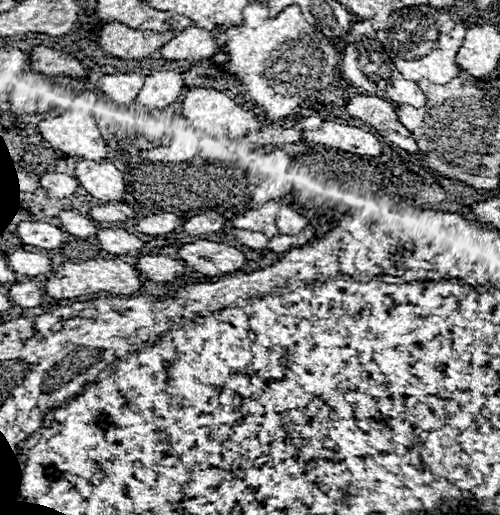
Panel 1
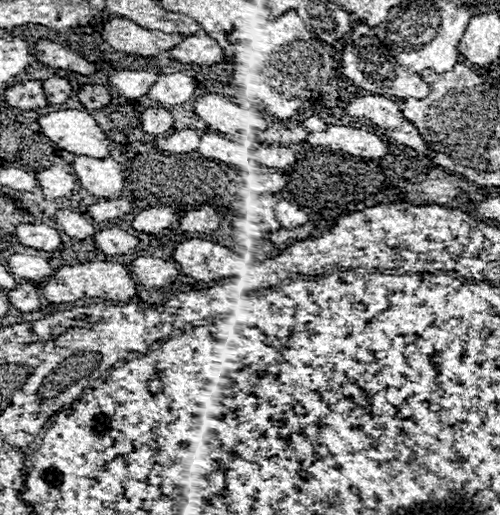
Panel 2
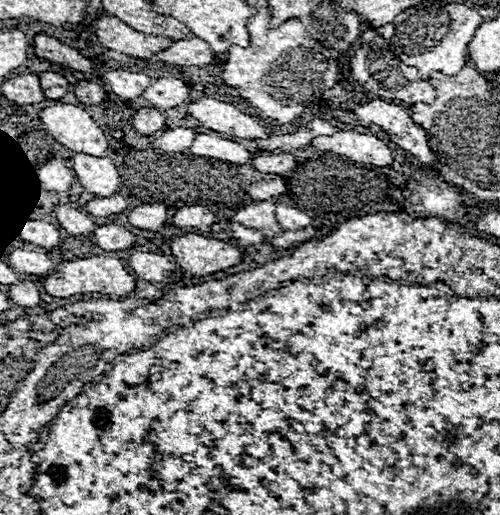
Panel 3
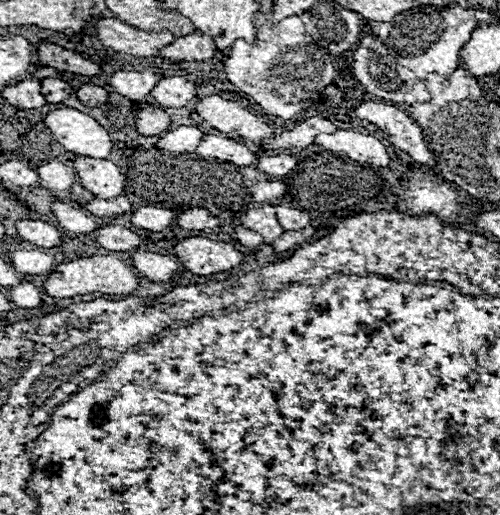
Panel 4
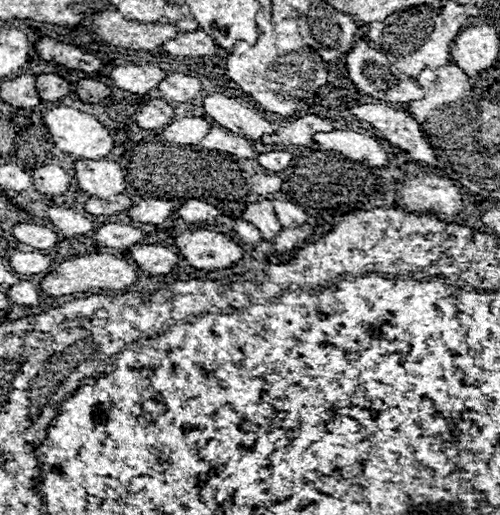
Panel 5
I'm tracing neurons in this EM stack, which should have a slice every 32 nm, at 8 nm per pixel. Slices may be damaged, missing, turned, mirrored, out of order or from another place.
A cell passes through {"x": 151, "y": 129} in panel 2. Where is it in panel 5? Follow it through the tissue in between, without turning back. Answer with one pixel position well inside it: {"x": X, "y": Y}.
{"x": 157, "y": 114}

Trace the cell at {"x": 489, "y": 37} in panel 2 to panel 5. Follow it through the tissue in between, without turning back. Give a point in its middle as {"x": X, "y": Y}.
{"x": 476, "y": 49}

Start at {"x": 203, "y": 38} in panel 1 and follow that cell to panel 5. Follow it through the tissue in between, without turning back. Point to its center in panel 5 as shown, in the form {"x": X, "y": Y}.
{"x": 199, "y": 43}

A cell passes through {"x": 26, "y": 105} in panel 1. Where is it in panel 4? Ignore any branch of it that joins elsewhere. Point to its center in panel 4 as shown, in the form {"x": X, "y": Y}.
{"x": 26, "y": 95}

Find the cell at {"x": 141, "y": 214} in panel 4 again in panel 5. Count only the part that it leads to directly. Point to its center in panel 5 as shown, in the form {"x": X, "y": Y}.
{"x": 150, "y": 211}

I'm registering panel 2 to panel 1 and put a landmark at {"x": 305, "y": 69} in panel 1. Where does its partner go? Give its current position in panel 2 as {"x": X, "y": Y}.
{"x": 304, "y": 71}

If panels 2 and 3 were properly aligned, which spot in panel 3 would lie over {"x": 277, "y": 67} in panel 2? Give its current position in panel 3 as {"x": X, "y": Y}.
{"x": 278, "y": 75}

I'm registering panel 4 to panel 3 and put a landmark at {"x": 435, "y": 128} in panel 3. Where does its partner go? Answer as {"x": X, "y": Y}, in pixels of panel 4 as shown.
{"x": 429, "y": 128}

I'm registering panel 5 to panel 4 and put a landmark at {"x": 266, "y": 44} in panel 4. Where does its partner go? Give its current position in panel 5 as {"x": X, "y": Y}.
{"x": 266, "y": 45}

